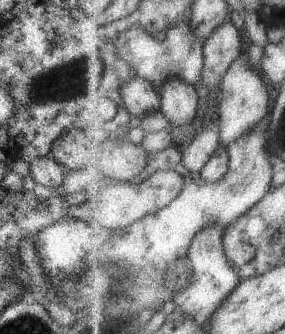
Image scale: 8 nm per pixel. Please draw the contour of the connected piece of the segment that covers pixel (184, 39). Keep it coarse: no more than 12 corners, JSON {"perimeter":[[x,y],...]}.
{"perimeter":[[191,22],[161,41],[144,27],[123,32],[120,58],[160,87],[200,84],[205,41]]}

